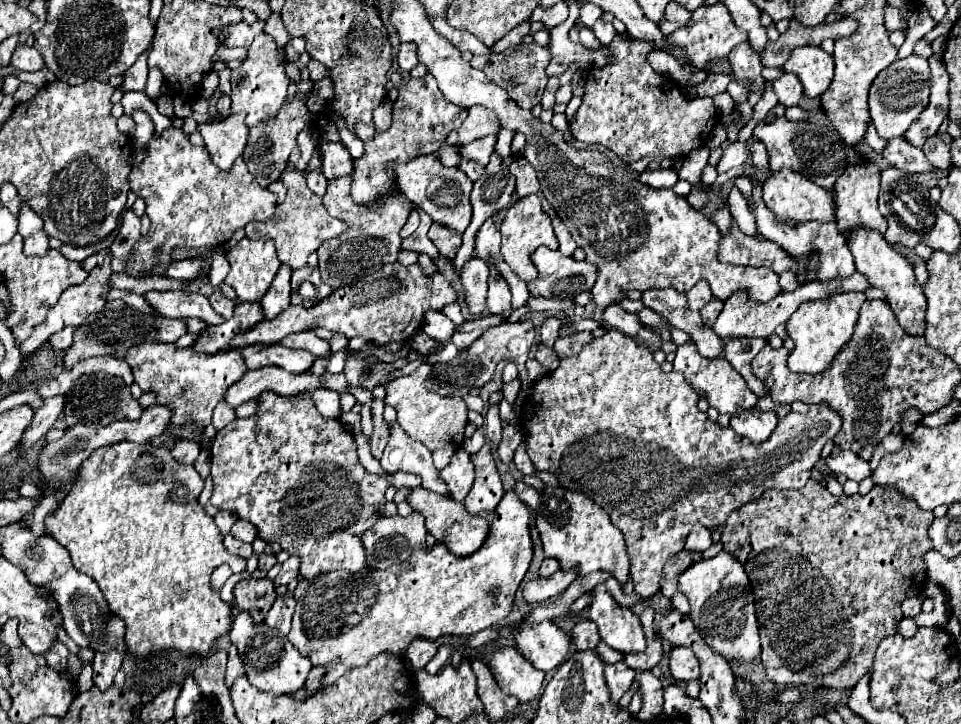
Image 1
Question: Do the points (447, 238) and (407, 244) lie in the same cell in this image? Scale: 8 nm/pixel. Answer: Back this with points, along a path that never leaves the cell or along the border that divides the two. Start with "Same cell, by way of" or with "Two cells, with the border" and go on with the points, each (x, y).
Two cells, with the border (433, 223), (432, 227), (430, 228), (430, 231), (428, 232), (428, 238), (438, 247), (440, 256)

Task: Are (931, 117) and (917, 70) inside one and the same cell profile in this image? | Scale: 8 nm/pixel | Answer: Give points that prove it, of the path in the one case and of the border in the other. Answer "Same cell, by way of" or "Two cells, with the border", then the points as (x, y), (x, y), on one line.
Two cells, with the border (904, 137), (912, 122), (924, 112), (929, 104), (931, 94), (929, 60)

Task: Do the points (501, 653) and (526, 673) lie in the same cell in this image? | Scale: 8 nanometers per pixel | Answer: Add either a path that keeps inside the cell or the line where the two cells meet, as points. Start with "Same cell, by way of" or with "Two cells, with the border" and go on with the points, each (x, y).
Same cell, by way of (511, 673)

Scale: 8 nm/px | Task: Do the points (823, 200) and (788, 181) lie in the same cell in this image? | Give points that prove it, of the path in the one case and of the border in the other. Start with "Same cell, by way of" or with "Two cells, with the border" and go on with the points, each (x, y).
Same cell, by way of (805, 191)

